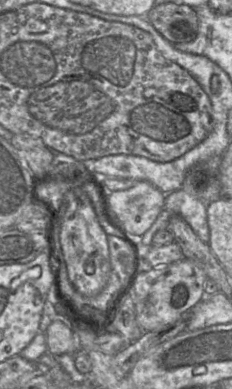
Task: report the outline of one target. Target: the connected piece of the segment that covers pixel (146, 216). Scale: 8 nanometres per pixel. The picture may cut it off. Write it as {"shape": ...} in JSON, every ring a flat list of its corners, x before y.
{"shape":[[136,181,129,189,106,193,108,213,126,236,141,236,148,231,165,204,165,194,146,181]]}

